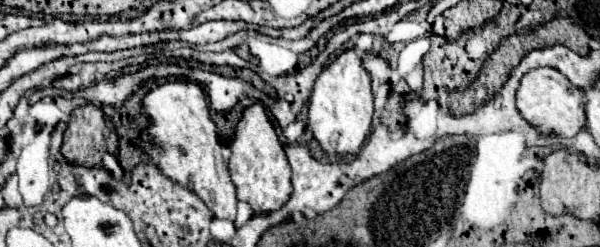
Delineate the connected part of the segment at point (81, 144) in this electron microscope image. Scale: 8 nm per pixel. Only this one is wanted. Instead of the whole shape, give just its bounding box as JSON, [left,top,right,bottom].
[62,104,116,168]

